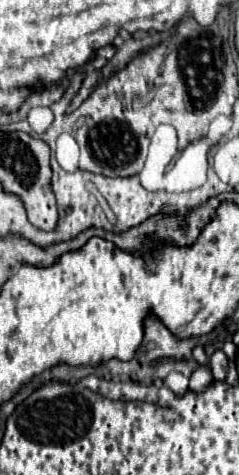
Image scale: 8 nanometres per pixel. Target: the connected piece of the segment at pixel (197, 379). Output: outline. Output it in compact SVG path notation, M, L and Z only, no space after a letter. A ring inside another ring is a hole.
M198 367L190 377L192 391L204 391L204 387L208 387L208 383L212 383L212 373L206 367Z

